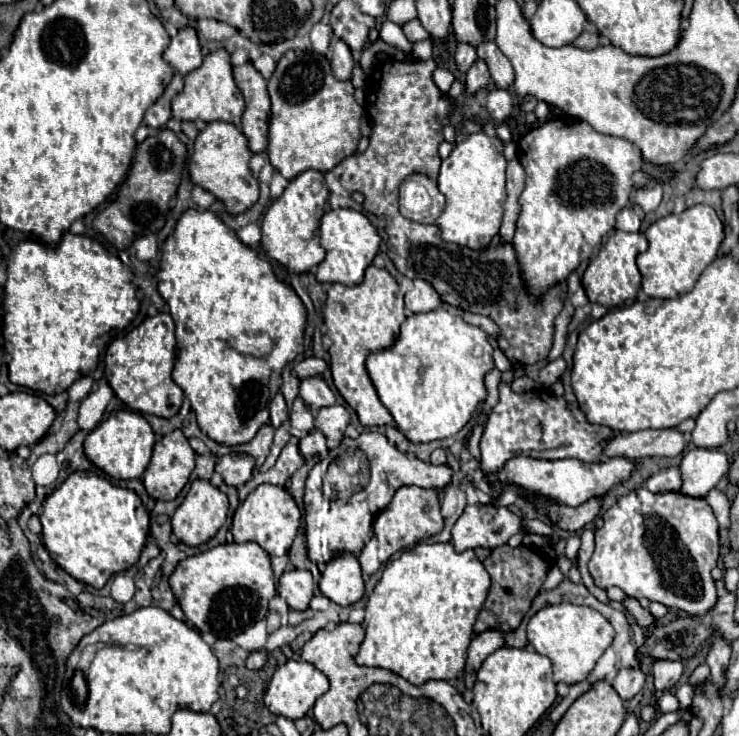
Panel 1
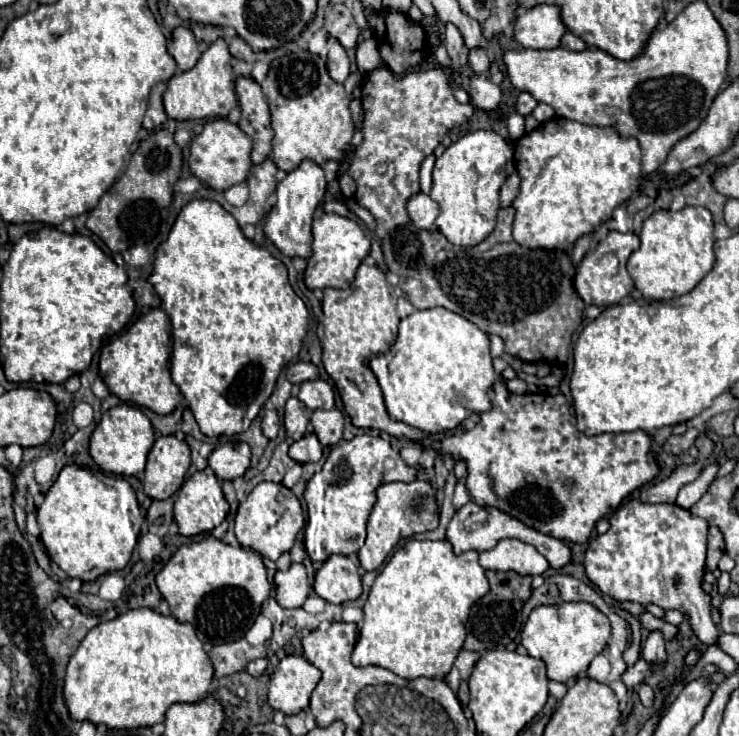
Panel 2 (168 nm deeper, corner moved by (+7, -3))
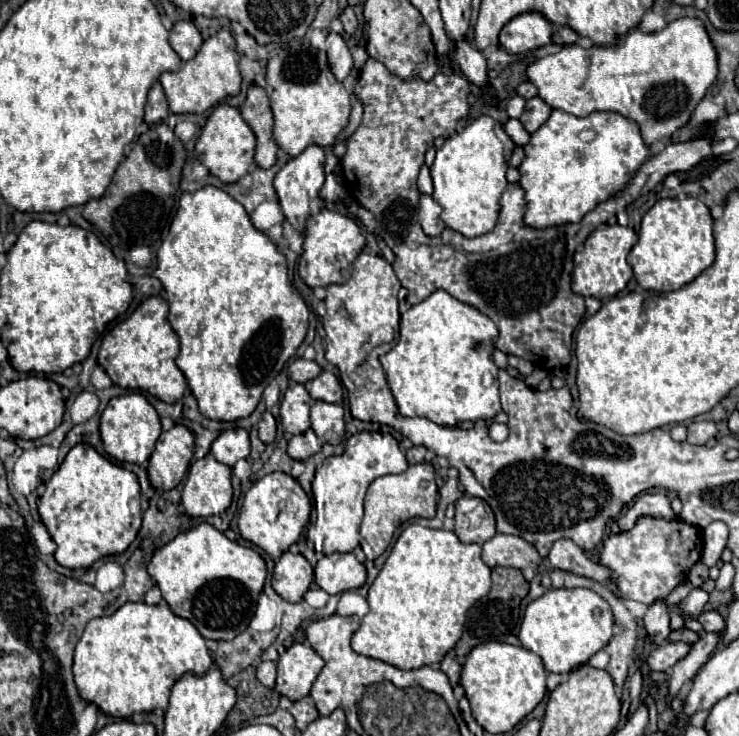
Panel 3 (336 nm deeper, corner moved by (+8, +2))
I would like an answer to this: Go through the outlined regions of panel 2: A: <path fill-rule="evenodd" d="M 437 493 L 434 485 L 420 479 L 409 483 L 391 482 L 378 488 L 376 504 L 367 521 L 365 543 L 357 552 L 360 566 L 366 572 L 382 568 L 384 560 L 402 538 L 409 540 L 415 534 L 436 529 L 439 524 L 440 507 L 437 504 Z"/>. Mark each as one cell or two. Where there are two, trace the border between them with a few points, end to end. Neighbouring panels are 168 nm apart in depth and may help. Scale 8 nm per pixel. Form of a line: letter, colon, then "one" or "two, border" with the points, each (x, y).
A: one

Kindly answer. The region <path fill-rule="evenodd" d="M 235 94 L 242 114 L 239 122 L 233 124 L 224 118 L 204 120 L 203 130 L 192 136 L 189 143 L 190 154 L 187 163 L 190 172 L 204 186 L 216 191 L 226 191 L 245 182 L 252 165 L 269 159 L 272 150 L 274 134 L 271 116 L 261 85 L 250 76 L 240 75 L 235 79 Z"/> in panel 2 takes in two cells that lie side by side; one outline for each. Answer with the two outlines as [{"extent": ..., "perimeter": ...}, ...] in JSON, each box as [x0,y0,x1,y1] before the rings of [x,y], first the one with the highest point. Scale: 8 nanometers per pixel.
[{"extent":[235,75,274,164],"perimeter":[[[244,75],[235,79],[235,94],[242,114],[237,125],[253,142],[251,162],[261,164],[269,159],[274,137],[266,95],[259,83]]]},{"extent":[187,119,253,191],"perimeter":[[[209,119],[202,123],[203,130],[192,136],[189,143],[190,154],[187,163],[192,175],[204,186],[216,191],[226,191],[245,182],[253,165],[250,157],[253,142],[250,136],[244,134],[236,123],[233,124],[228,119]]]}]

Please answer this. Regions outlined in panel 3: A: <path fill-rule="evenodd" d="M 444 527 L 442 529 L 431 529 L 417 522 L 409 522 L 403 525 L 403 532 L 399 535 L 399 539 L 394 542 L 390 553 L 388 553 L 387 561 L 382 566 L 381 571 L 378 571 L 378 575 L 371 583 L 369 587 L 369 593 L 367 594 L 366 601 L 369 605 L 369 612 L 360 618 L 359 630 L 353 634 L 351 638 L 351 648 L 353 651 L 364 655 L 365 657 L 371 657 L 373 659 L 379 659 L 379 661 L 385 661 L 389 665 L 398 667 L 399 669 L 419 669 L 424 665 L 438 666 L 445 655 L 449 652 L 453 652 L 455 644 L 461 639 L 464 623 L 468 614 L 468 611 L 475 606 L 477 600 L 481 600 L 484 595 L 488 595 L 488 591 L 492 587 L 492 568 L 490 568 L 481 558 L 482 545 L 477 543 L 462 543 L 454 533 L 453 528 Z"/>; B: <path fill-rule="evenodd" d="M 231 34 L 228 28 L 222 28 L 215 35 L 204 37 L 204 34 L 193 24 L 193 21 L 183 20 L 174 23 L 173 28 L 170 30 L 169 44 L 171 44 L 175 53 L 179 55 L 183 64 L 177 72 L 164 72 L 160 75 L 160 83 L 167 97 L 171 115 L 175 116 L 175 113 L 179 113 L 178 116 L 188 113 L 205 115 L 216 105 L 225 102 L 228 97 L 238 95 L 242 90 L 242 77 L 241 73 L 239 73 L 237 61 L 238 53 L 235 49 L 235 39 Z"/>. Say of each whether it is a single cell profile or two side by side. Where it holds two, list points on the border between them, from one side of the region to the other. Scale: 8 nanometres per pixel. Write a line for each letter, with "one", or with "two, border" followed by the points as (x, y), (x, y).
A: one
B: two, border (205, 37), (195, 54), (183, 63)

